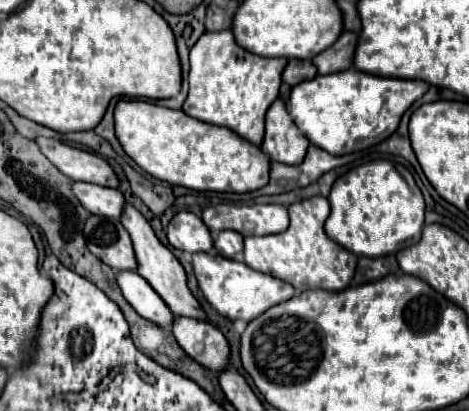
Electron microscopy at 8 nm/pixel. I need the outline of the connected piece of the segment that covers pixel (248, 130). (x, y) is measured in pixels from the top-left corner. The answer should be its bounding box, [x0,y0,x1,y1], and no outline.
[183,29,287,145]

